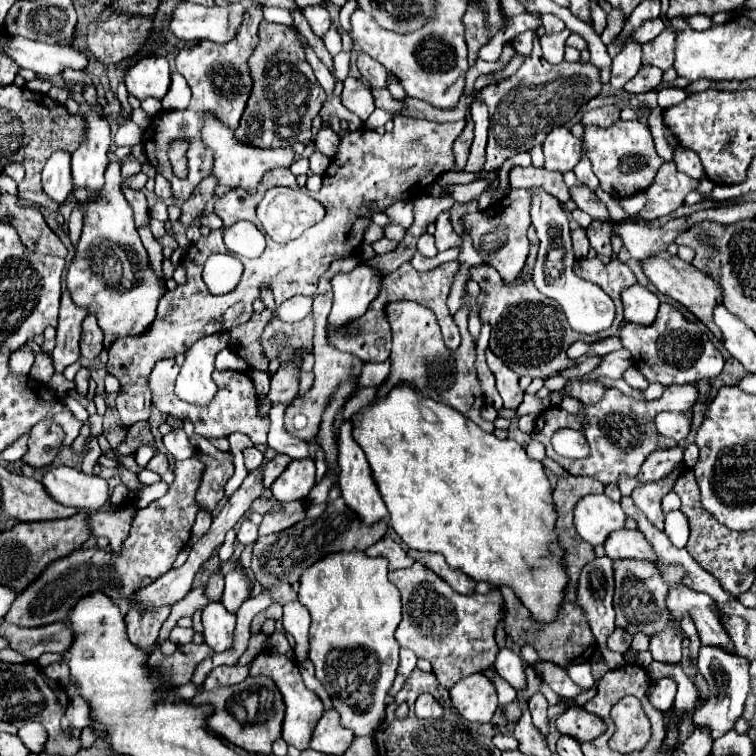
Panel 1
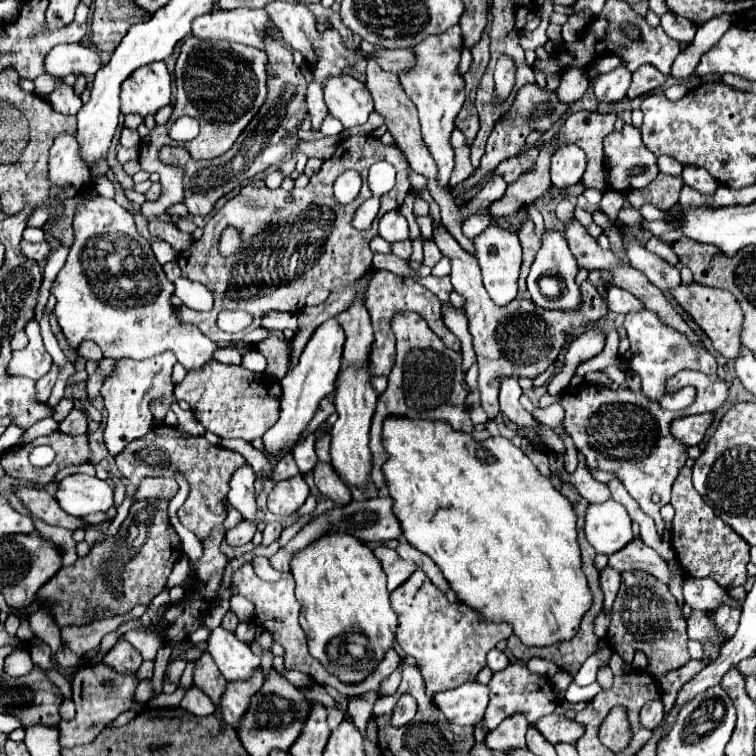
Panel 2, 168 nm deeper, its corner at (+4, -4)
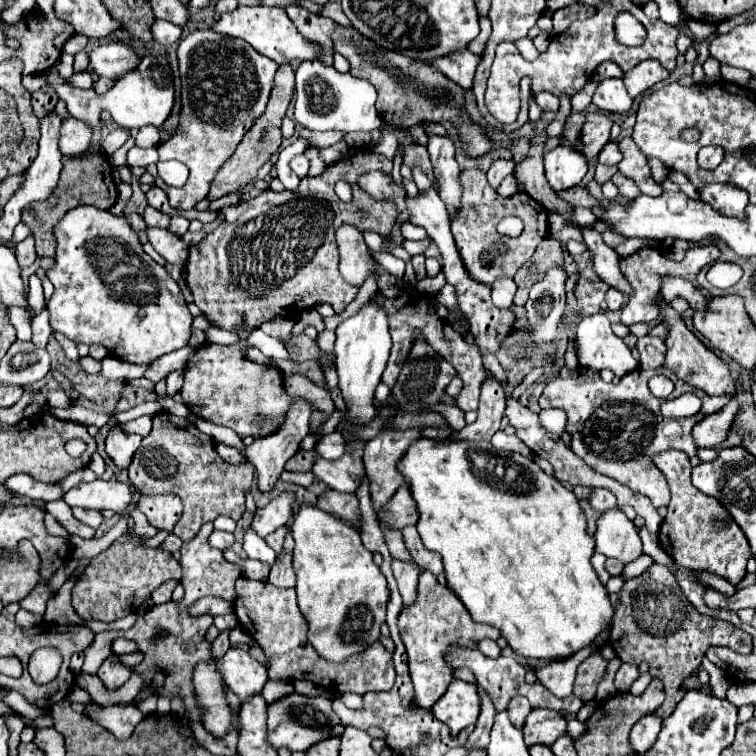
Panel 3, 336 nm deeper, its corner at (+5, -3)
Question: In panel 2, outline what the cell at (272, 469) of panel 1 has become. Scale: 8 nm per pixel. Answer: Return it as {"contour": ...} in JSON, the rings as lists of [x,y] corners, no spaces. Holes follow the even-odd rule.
{"contour":[[[287,454],[287,456],[277,464],[277,470],[273,472],[271,480],[277,484],[277,482],[281,482],[281,480],[285,480],[285,478],[291,478],[291,476],[295,476],[295,474],[299,474],[299,468],[297,468],[293,456]]]}

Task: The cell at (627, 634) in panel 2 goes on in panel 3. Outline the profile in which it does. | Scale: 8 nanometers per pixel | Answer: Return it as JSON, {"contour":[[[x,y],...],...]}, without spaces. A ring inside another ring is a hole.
{"contour":[[[654,563],[642,575],[626,579],[624,587],[610,595],[610,601],[616,607],[610,647],[626,663],[648,663],[650,675],[664,681],[666,701],[656,711],[660,719],[670,717],[670,711],[678,705],[678,691],[686,691],[684,681],[698,673],[702,657],[710,647],[728,647],[740,655],[748,655],[752,651],[752,637],[746,631],[698,613],[698,609],[682,595],[676,577],[666,565]]]}

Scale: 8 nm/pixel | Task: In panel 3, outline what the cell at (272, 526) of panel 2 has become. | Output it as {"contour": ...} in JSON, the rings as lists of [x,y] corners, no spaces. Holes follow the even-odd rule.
{"contour":[[[280,527],[280,529],[276,529],[272,535],[266,537],[266,543],[268,543],[276,553],[280,553],[280,551],[282,551],[282,543],[284,543],[286,533],[288,533],[288,529],[286,529],[286,527]]]}

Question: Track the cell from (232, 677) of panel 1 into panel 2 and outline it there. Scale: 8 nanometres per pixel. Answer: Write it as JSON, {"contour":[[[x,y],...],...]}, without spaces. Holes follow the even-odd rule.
{"contour":[[[261,666],[255,670],[255,676],[251,676],[251,680],[227,682],[227,692],[223,692],[223,700],[219,700],[219,710],[229,726],[233,728],[237,726],[237,720],[245,714],[249,706],[249,698],[261,688],[261,684],[263,684]]]}

